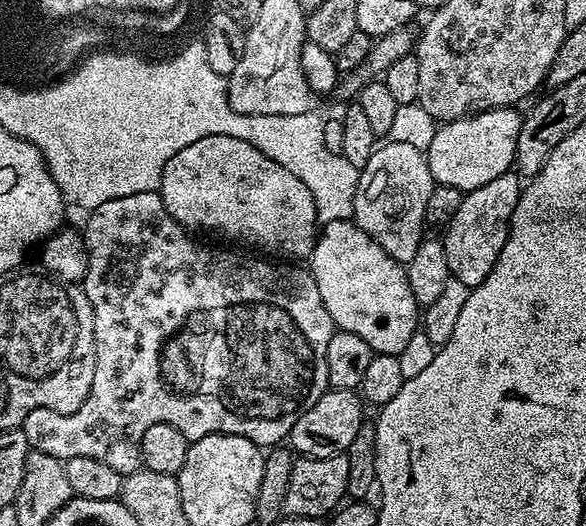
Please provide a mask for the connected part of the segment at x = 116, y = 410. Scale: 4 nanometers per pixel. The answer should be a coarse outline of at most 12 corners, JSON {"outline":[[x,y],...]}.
{"outline":[[157,191],[83,226],[95,377],[30,448],[151,425],[262,449],[330,390],[312,270],[196,243]]}

